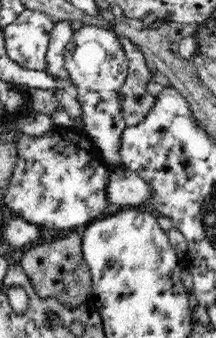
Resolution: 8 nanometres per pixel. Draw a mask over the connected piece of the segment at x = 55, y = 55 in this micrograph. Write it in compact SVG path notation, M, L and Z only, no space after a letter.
M69 20L54 21L53 30L50 34L48 52L46 52L46 61L52 75L65 77L67 70L65 67L64 56L66 46L70 45L73 35L75 34L74 26Z

